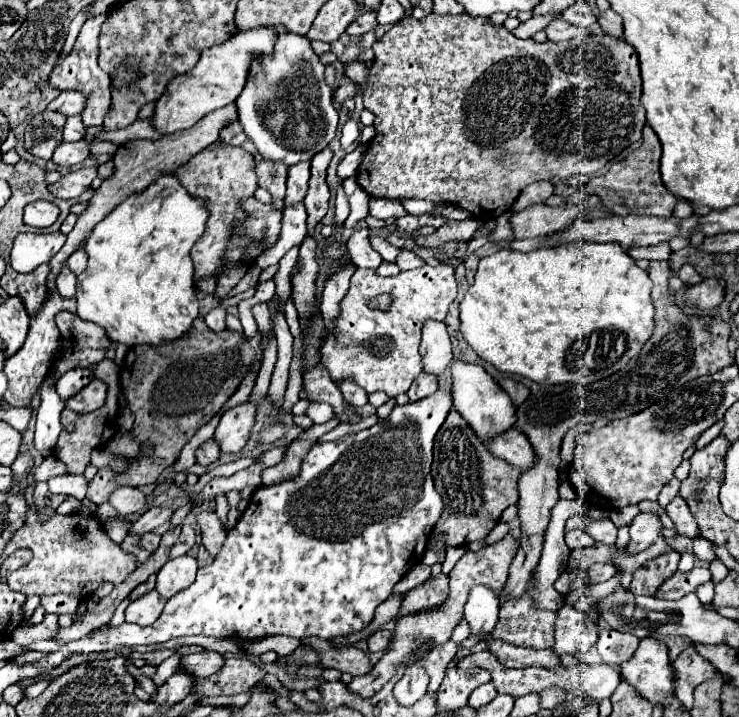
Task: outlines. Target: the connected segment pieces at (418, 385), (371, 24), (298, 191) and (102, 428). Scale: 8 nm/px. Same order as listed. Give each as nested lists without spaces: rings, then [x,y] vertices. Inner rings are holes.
[[[420,373],[414,379],[412,387],[408,389],[408,397],[410,397],[410,401],[420,401],[420,399],[436,393],[436,389],[438,389],[438,377],[430,375],[430,373]]]
[[[364,11],[364,13],[346,29],[346,33],[360,37],[360,35],[364,35],[364,33],[368,33],[368,31],[374,31],[376,25],[378,25],[378,23],[376,23],[376,11]]]
[[[308,161],[290,167],[288,183],[286,183],[288,191],[286,191],[286,199],[284,199],[286,205],[296,205],[296,203],[304,201],[306,191],[308,191],[308,179],[310,179],[310,163]]]
[[[112,359],[100,361],[94,367],[94,377],[108,383],[108,401],[106,401],[106,405],[100,407],[98,411],[92,411],[92,413],[76,413],[76,411],[70,411],[70,409],[62,411],[60,421],[62,421],[64,429],[62,429],[60,439],[58,439],[56,447],[54,447],[54,455],[56,455],[56,459],[60,459],[68,467],[68,473],[84,473],[86,465],[90,463],[92,449],[102,447],[108,441],[108,437],[112,437],[112,433],[114,433],[116,415],[118,415],[118,393],[120,393],[120,379],[118,379],[116,361],[112,361]],[[70,425],[74,427],[74,431],[68,431]]]

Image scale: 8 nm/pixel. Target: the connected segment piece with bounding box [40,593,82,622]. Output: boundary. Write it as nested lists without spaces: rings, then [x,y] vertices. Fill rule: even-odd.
[[[60,593],[54,597],[40,597],[42,607],[46,609],[46,613],[54,613],[54,615],[68,614],[73,617],[73,622],[77,622],[82,618],[82,614],[77,614],[78,599],[69,595]]]

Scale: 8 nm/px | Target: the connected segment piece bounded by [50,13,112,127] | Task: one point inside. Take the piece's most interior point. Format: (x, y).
(80, 71)

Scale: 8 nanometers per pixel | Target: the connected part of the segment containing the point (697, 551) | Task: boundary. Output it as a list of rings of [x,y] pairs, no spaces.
[[[696,537],[692,551],[694,551],[694,555],[696,555],[700,561],[712,563],[714,559],[718,559],[718,555],[714,553],[714,547],[716,547],[716,545],[714,545],[712,541],[708,541],[708,539],[704,539],[704,537]]]

